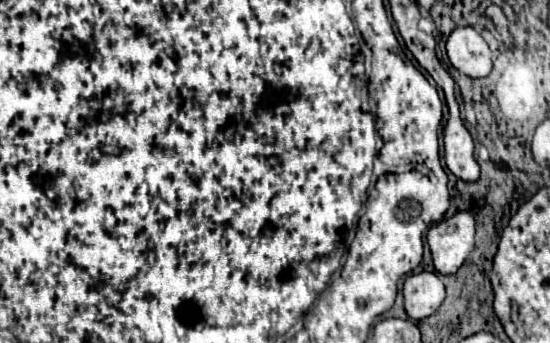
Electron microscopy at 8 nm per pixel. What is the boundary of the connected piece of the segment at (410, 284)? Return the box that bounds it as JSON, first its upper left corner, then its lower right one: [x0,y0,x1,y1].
[403,273,445,321]

